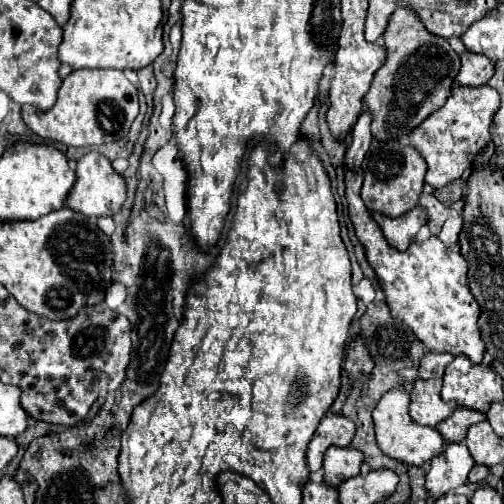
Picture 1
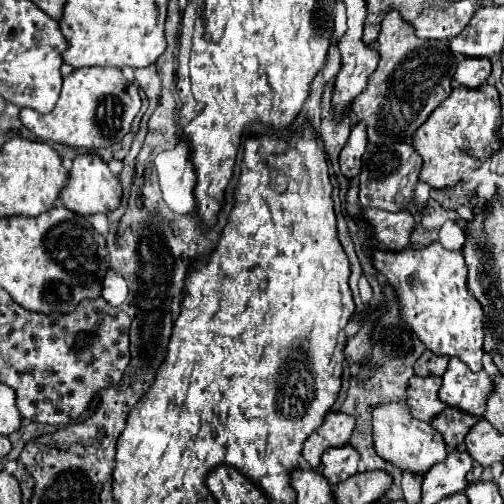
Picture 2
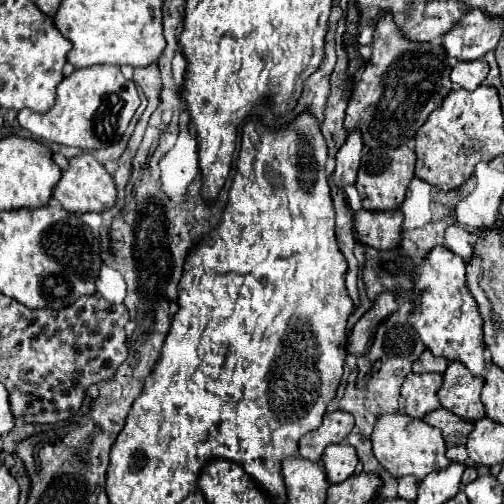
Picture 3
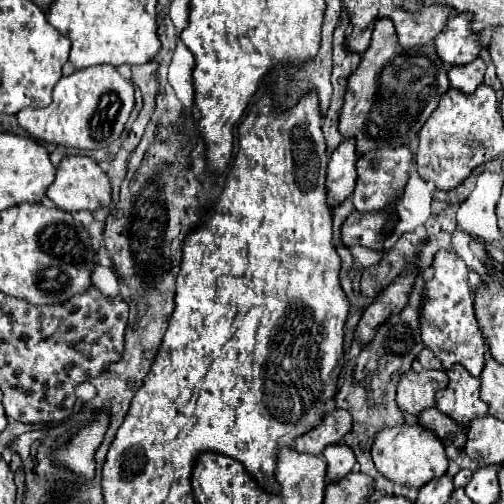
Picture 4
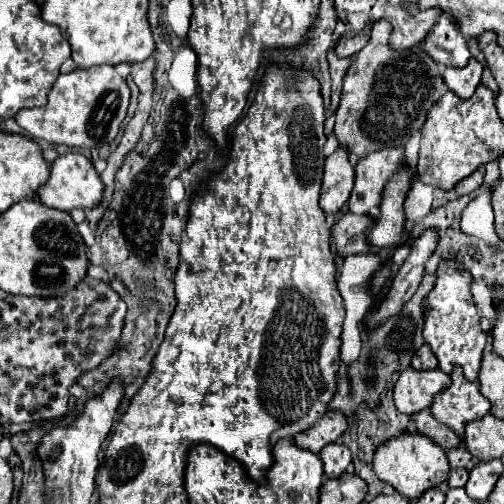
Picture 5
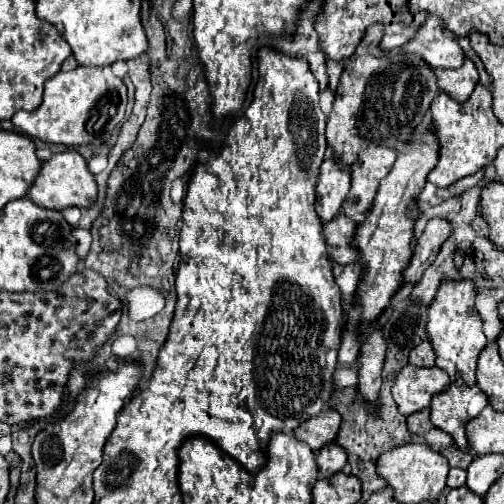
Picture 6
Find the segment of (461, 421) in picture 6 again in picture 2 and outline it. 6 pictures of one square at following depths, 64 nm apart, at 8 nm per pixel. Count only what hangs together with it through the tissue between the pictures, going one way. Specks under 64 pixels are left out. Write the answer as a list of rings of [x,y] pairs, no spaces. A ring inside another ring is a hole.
[[[450,358],[442,380],[444,382],[438,396],[446,406],[458,408],[460,412],[472,414],[476,418],[484,416],[486,398],[492,392],[492,378],[486,374],[486,370],[470,372],[464,362]]]

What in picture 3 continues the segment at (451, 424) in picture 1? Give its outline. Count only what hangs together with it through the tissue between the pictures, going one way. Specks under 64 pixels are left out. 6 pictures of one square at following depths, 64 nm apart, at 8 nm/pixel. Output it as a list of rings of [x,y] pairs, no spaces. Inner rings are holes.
[[[444,408],[428,412],[428,416],[424,416],[422,420],[442,432],[446,446],[462,446],[462,444],[466,444],[466,438],[472,432],[472,422],[464,422],[458,416],[452,416]]]

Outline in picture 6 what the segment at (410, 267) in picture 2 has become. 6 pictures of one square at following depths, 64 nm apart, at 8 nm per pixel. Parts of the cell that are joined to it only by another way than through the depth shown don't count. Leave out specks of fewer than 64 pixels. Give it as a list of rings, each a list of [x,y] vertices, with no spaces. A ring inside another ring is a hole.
[[[446,280],[440,286],[436,300],[428,308],[428,328],[426,328],[436,352],[436,366],[442,368],[452,380],[456,378],[456,374],[460,374],[468,386],[476,384],[476,360],[482,348],[486,346],[486,336],[482,332],[482,318],[474,308],[474,300],[476,300],[476,286],[472,280],[460,282]]]

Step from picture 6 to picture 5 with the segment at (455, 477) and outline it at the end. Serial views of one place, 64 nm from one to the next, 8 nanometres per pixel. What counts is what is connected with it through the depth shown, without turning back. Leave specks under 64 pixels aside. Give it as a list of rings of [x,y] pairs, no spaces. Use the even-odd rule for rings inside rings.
[[[464,468],[452,470],[452,474],[450,474],[450,478],[448,478],[448,486],[450,486],[450,488],[460,488],[460,486],[464,486],[466,482],[468,482],[468,470],[464,470]]]

